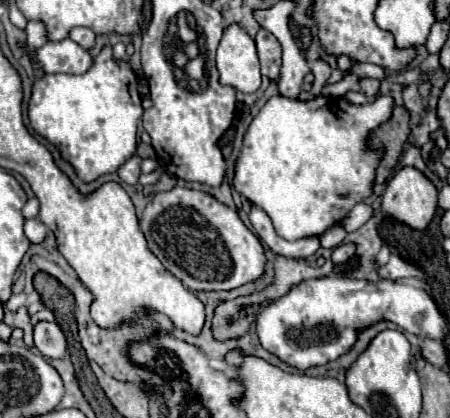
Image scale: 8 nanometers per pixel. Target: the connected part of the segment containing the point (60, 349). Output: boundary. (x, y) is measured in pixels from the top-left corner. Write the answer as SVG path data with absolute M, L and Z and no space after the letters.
M38 321L34 325L34 345L48 359L66 357L66 339L58 323Z

